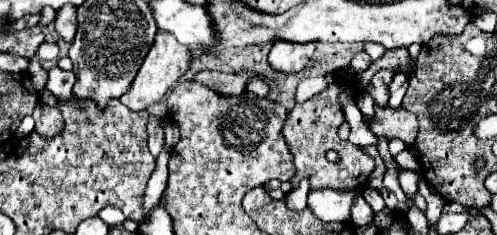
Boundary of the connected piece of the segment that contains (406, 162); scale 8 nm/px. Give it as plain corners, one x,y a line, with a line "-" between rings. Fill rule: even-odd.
411,149
401,151
401,153
395,157
395,161
397,161
397,163
399,163
399,167
403,167
403,169
411,169
411,171
417,171
417,173
421,173
421,171
423,171
423,169
421,169
419,159
411,153

